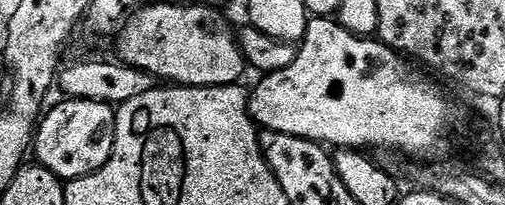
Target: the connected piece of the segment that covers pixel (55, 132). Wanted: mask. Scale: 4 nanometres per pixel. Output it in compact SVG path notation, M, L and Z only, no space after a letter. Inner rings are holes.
M61 99L42 116L35 134L36 164L68 183L99 171L115 147L117 115L114 106L94 101ZM50 112L50 113L49 113Z

